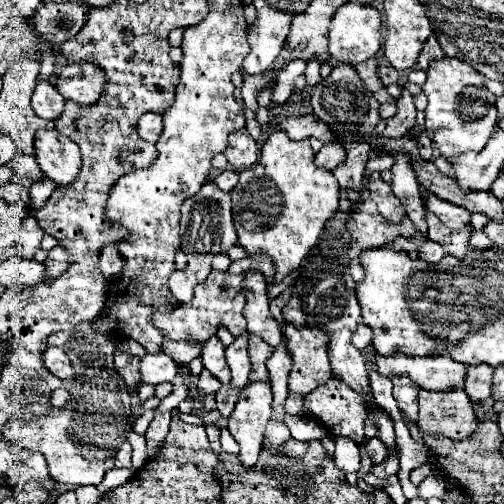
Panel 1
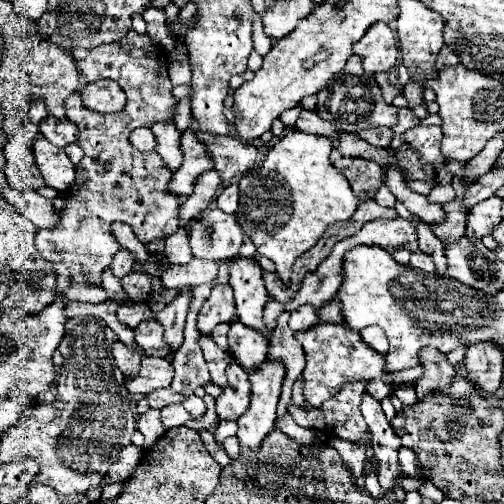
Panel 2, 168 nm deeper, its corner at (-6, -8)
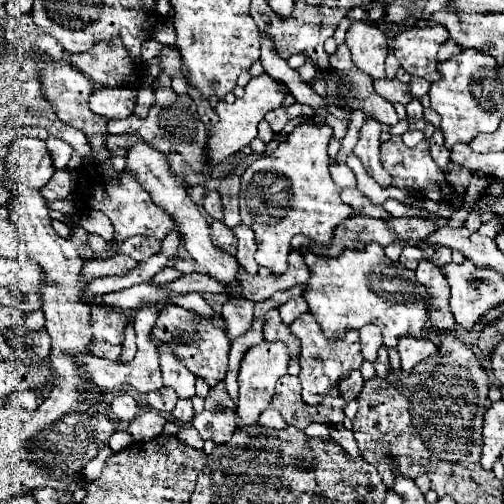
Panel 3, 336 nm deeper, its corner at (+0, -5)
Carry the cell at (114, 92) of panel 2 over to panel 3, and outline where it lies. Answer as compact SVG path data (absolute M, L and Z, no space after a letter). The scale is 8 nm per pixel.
M96 89L90 95L90 109L106 119L126 119L132 115L136 105L136 89Z

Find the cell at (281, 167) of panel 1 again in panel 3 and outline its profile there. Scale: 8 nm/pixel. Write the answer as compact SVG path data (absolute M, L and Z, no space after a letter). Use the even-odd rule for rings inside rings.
M322 123L322 125L300 125L296 127L288 139L284 143L278 145L278 149L274 151L274 155L270 157L258 157L244 173L242 173L242 185L240 185L240 193L244 193L240 197L240 217L242 223L248 225L254 231L254 241L256 241L256 263L262 267L272 269L274 275L284 273L288 267L288 253L290 253L290 239L298 233L304 233L308 237L312 237L316 243L320 245L330 245L334 229L340 221L344 221L346 217L352 215L350 205L346 205L340 199L342 187L338 187L332 177L330 177L330 159L328 159L328 143L332 139L332 127ZM266 195L270 195L272 199L288 199L288 209L286 207L278 207L272 205L266 199ZM258 213L288 213L280 219L276 217L268 217L268 215L258 215Z

